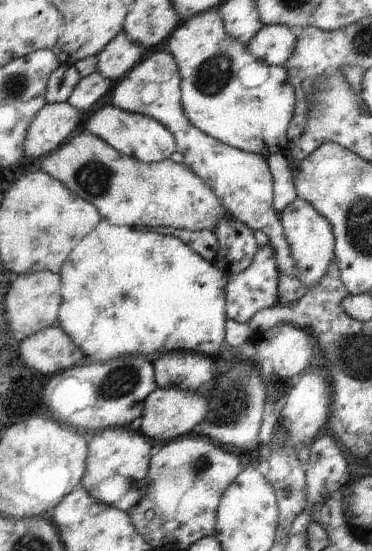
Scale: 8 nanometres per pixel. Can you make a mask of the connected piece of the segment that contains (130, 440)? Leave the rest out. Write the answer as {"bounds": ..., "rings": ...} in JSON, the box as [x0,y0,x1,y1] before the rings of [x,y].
{"bounds":[80,427,156,514],"rings":[[[122,427],[109,428],[95,434],[89,443],[86,470],[80,486],[85,488],[94,500],[129,514],[129,510],[147,494],[147,488],[149,488],[147,472],[149,472],[149,462],[151,462],[151,456],[156,447],[152,439],[140,431],[132,432]]]}

